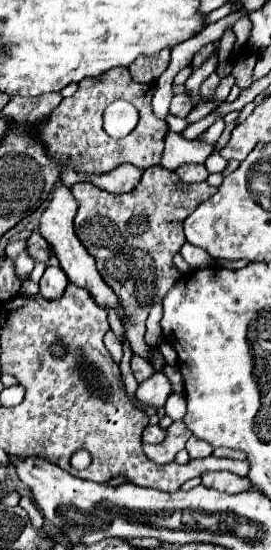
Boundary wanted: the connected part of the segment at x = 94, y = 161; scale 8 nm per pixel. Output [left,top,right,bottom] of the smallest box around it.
[38,68,168,174]

